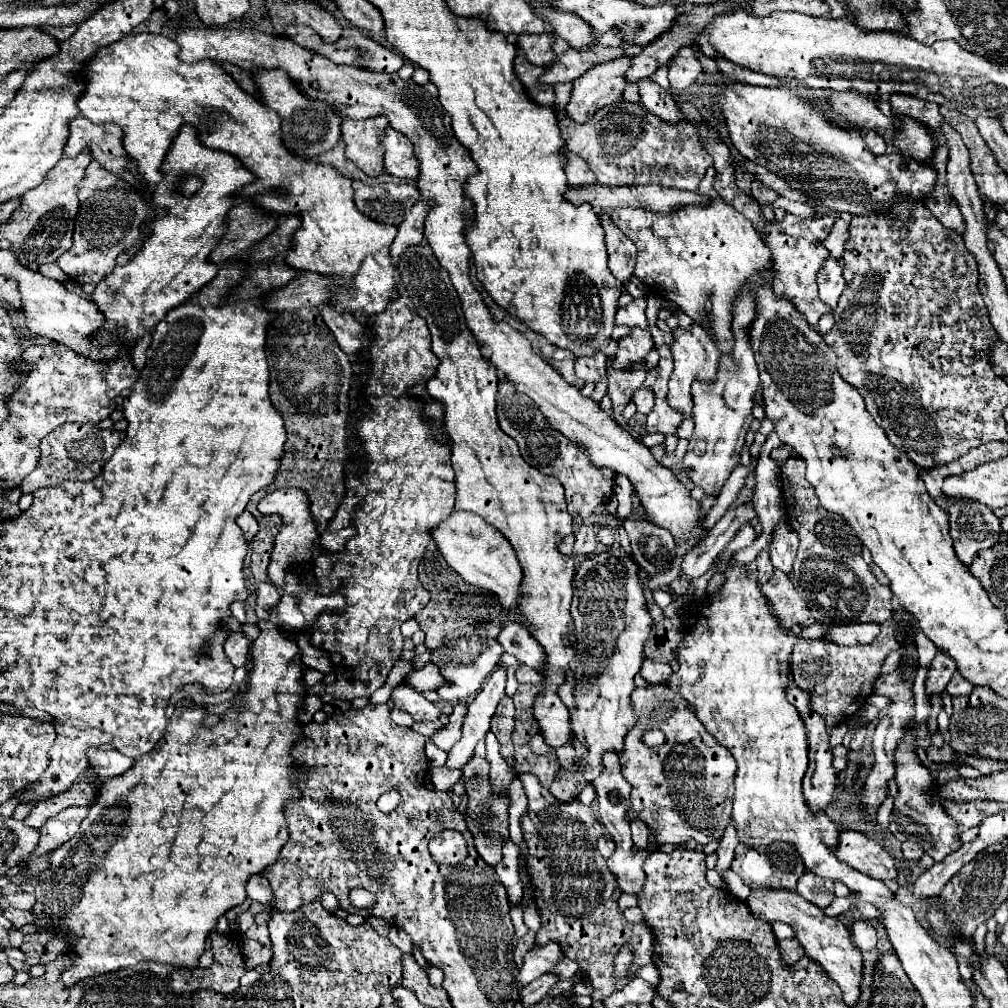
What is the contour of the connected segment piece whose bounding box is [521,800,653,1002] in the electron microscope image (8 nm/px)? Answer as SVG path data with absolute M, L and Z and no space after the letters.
M565 802L565 804L555 804L549 806L547 810L539 814L525 814L521 818L521 828L523 828L523 838L529 848L527 856L527 872L533 882L533 898L535 904L539 906L541 912L541 930L537 932L537 944L547 944L547 942L557 942L565 954L565 958L573 960L579 964L579 970L583 972L585 980L593 986L593 992L589 994L591 1000L603 1002L609 994L621 990L627 980L615 980L613 966L615 966L615 952L631 940L635 944L635 968L639 970L641 966L651 962L653 954L653 934L649 926L645 924L631 924L625 920L623 912L617 906L617 900L621 892L617 892L615 876L611 876L607 862L603 856L599 856L595 844L597 838L603 834L603 826L595 818L595 812L591 806L583 806L581 802Z

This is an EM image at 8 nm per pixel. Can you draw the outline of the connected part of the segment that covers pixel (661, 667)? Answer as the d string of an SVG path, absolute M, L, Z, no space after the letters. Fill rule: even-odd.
M645 658L643 666L641 666L641 676L649 684L667 684L667 680L671 676L671 666L663 664L663 662L655 662L655 660Z

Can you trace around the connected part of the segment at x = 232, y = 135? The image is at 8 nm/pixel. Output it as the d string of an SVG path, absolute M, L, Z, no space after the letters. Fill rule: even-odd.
M129 34L119 42L101 48L95 58L89 60L83 80L85 92L79 98L77 106L85 118L95 124L117 124L125 132L123 146L127 154L137 162L137 170L147 184L159 184L163 180L161 164L165 160L167 150L171 148L175 136L179 134L183 124L191 124L197 130L203 146L213 150L223 150L239 158L239 162L255 174L255 182L247 184L239 198L253 200L265 212L275 216L297 214L303 224L293 234L293 248L287 254L285 262L299 272L315 272L329 278L331 298L329 306L337 312L361 314L365 318L379 314L391 300L397 300L397 280L395 266L391 262L389 248L395 240L397 228L389 224L379 224L367 216L363 216L353 204L351 180L337 172L331 164L317 164L309 158L301 158L285 148L283 132L281 132L281 116L261 104L255 96L243 92L237 82L213 60L201 60L193 64L185 64L179 60L179 44L161 34Z

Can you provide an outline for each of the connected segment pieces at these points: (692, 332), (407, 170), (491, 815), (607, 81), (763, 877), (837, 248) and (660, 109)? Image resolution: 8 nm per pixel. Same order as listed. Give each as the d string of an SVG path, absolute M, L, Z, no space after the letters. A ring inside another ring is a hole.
M697 322L691 324L689 330L675 330L673 332L673 344L671 344L671 354L673 354L673 362L675 368L669 376L669 392L667 392L667 400L669 404L679 410L685 418L691 418L691 384L693 380L703 380L703 382L711 382L711 378L715 378L717 372L717 360L719 360L719 348L713 340L713 336Z
M387 128L383 136L385 148L385 170L401 180L417 180L419 178L419 162L413 154L413 144L401 132Z
M469 758L469 762L463 766L461 782L467 784L467 788L469 788L465 822L473 836L475 848L489 866L495 866L503 858L503 854L501 854L503 840L509 840L509 818L507 818L509 798L507 796L491 796L491 778L487 776L487 768L489 768L489 764L485 758Z
M621 56L617 60L591 68L591 72L575 80L571 90L571 100L567 104L567 116L577 124L583 124L599 108L617 102L621 98L621 90L627 86L623 74L629 68L631 68L631 58Z
M739 844L735 848L735 858L733 858L731 870L737 872L741 876L741 880L751 890L767 890L767 888L771 888L771 890L779 890L779 888L795 890L799 876L805 872L805 866L803 866L799 854L789 844L775 844L767 852L765 850L755 852L753 848L749 848L745 844Z
M837 218L835 226L831 228L829 236L823 242L823 246L827 246L829 252L831 252L831 256L835 256L837 260L843 258L843 244L845 244L845 238L847 238L847 228L849 228L849 224L845 220Z
M647 78L647 82L637 82L639 86L639 94L641 94L641 104L657 114L661 120L667 120L669 124L677 124L679 120L683 120L681 110L677 108L675 100L671 98L671 94L667 90L663 90L661 86L653 84L653 80Z

